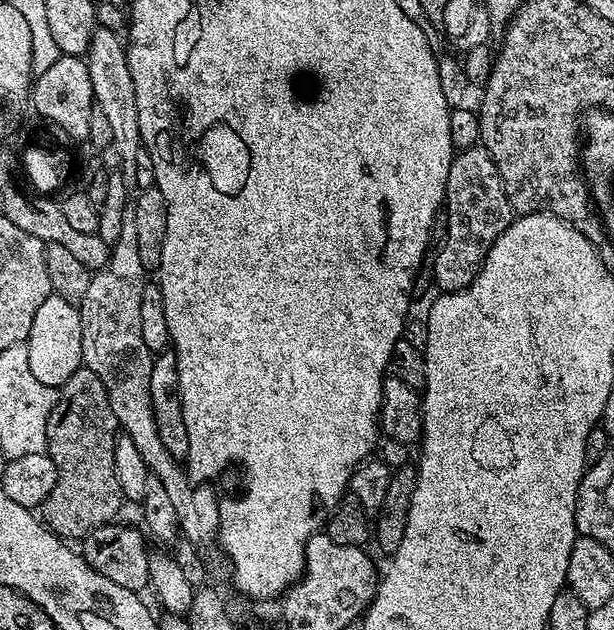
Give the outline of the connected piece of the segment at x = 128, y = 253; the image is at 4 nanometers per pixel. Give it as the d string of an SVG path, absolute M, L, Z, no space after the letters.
M127 212L124 216L124 225L120 228L120 240L112 243L110 248L110 258L100 270L93 271L88 292L84 292L80 309L83 324L83 354L82 361L96 376L100 376L100 384L108 392L108 404L112 404L112 412L116 416L121 433L136 444L137 451L140 452L141 459L149 468L152 477L160 480L168 491L168 497L172 499L172 504L176 507L176 516L181 533L189 542L198 547L199 550L206 552L218 541L218 521L222 515L221 509L210 506L201 506L198 498L194 495L196 490L195 483L191 482L190 476L185 466L179 459L164 448L160 440L160 432L156 432L156 416L152 416L152 392L148 388L148 380L152 376L152 364L154 354L144 344L144 336L140 329L140 300L144 296L144 288L148 284L148 272L144 264L140 264L140 251L136 248L136 220L133 213Z

